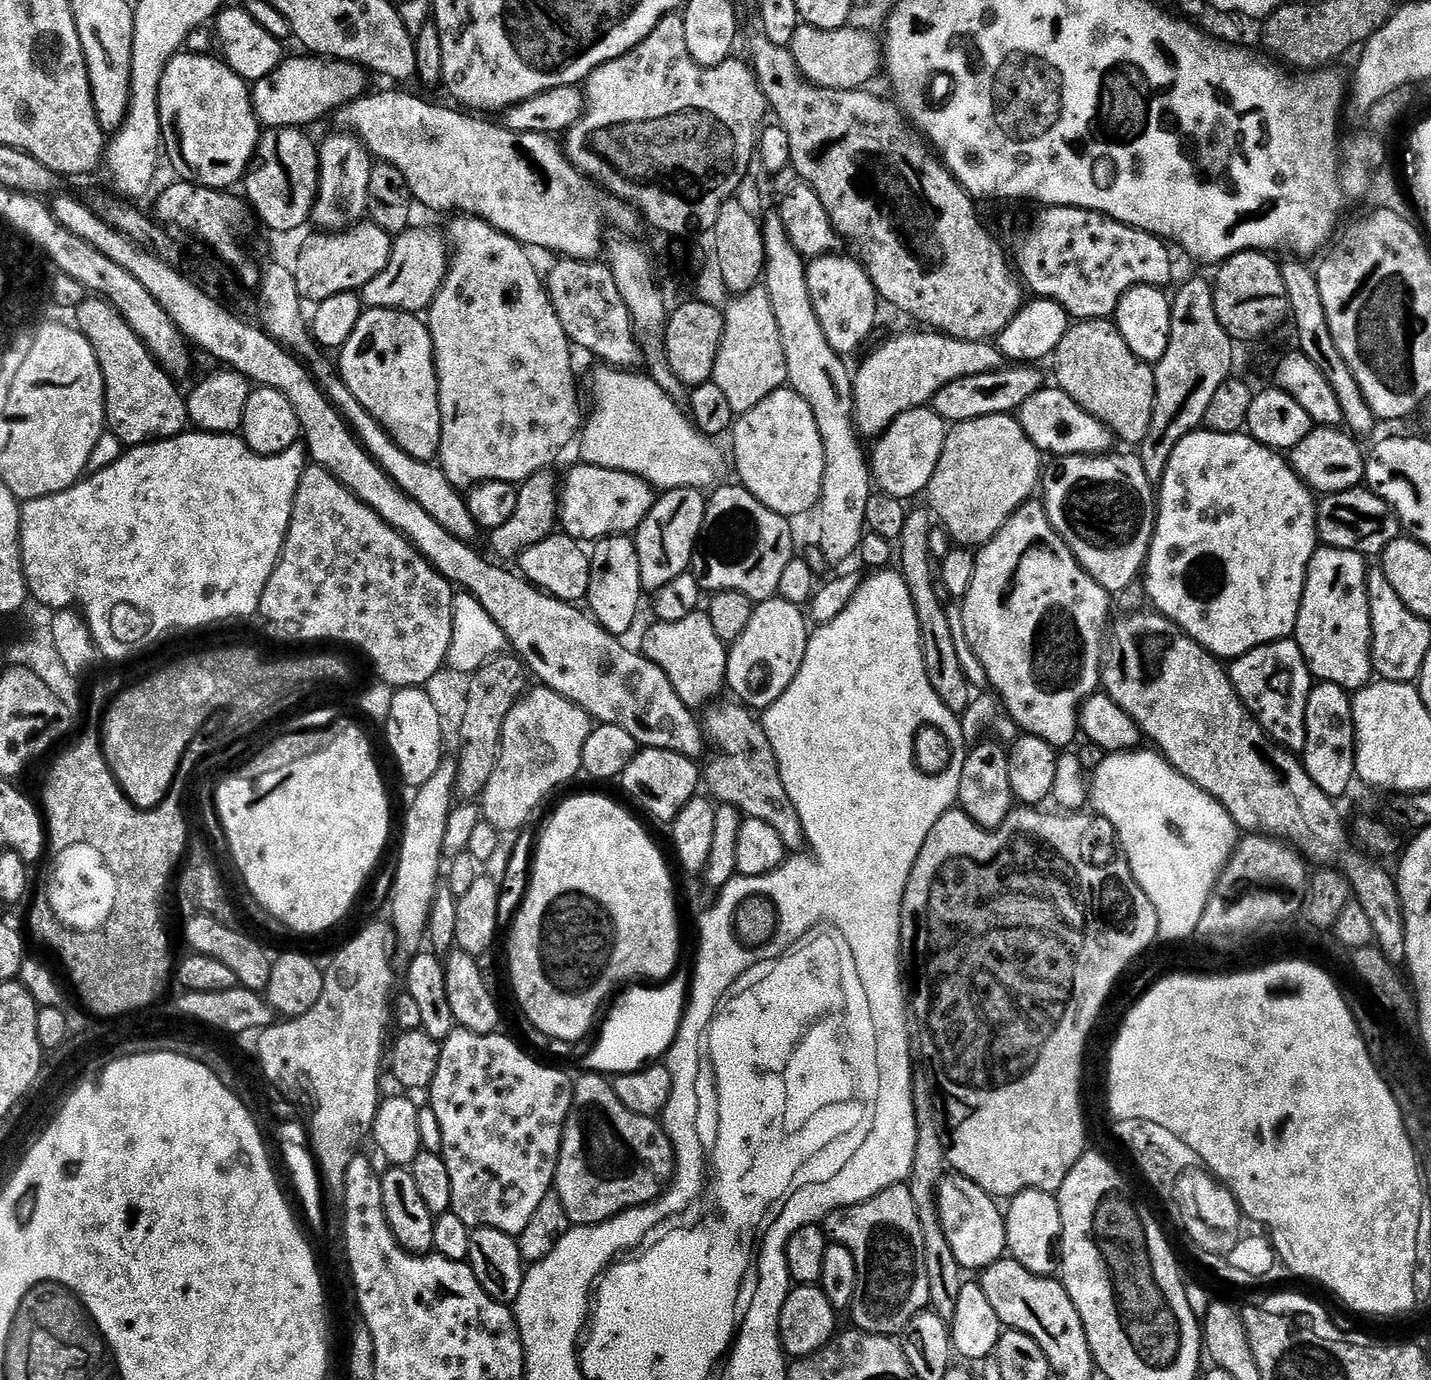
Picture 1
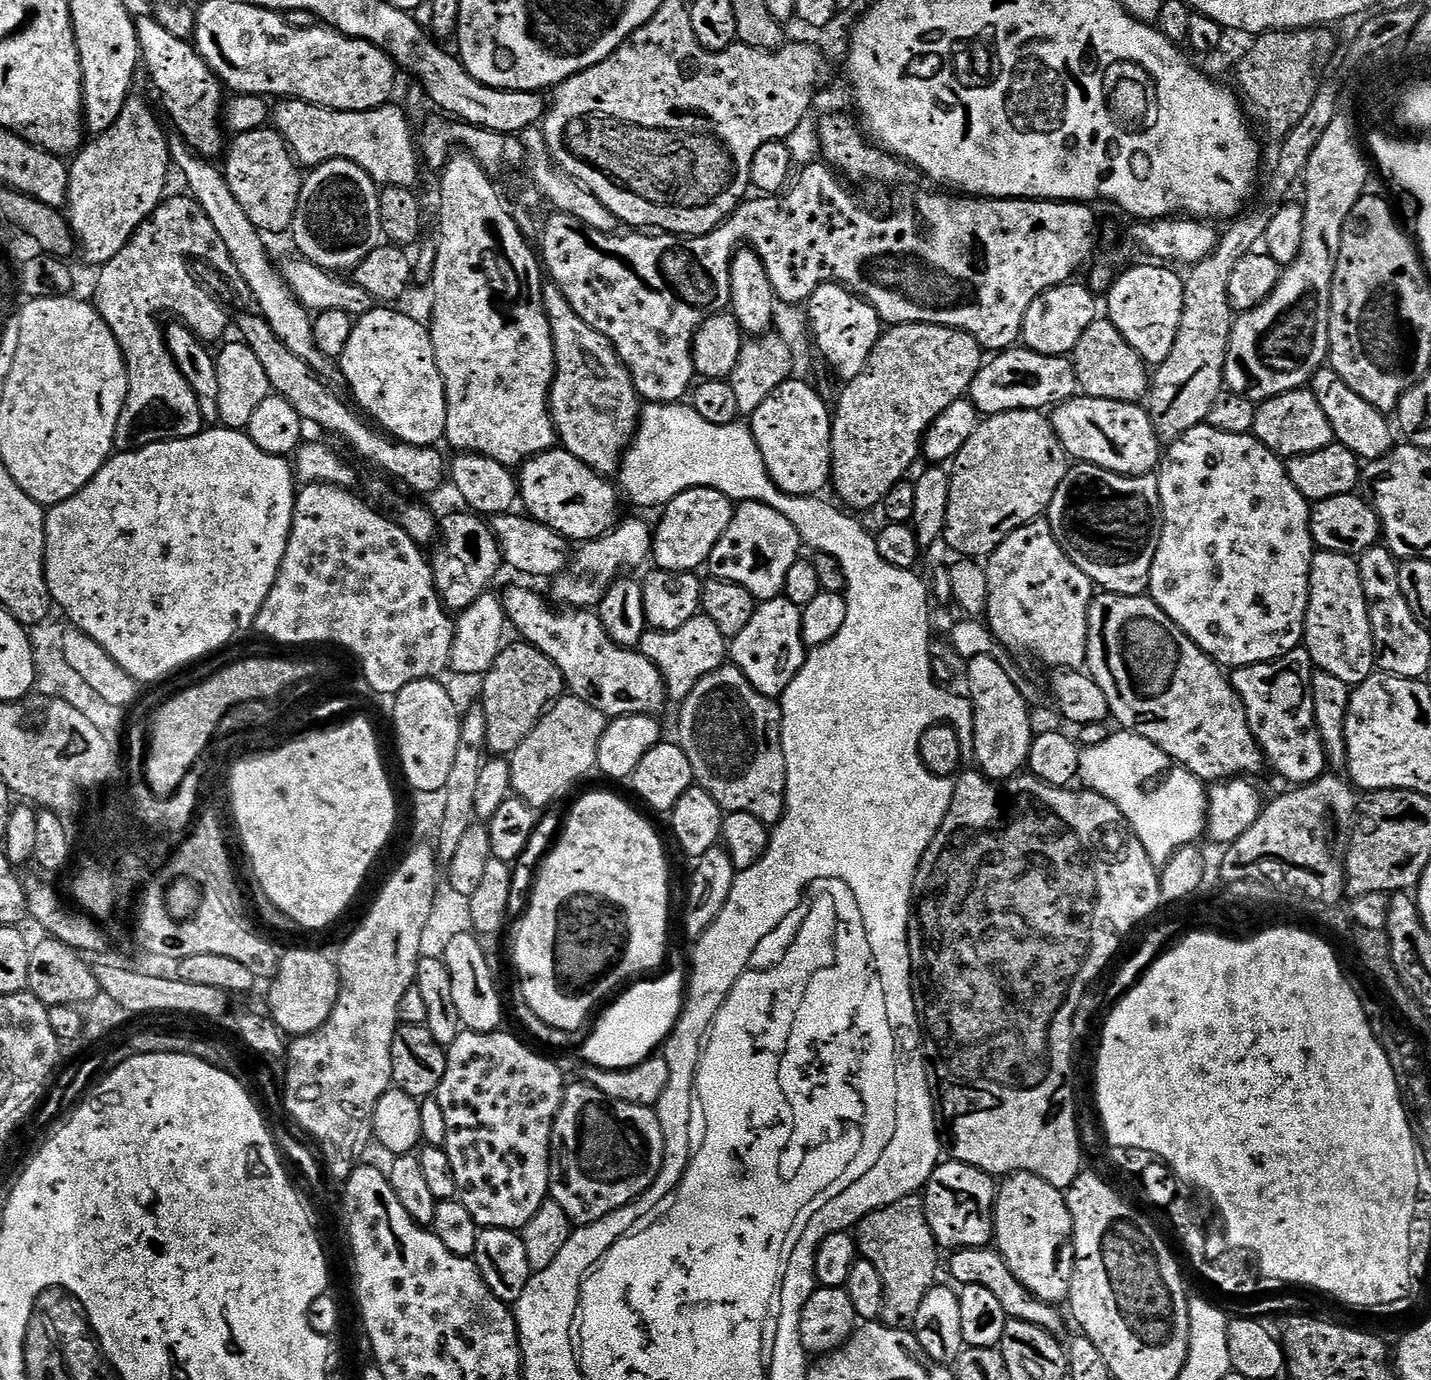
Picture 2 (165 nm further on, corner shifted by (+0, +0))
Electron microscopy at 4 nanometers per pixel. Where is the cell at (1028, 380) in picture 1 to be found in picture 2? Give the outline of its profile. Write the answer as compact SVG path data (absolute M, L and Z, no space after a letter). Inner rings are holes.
M1013 346L991 359L981 367L970 389L972 405L985 417L1014 410L1051 410L1072 399L1080 387L1068 356L1047 356L1023 346Z

